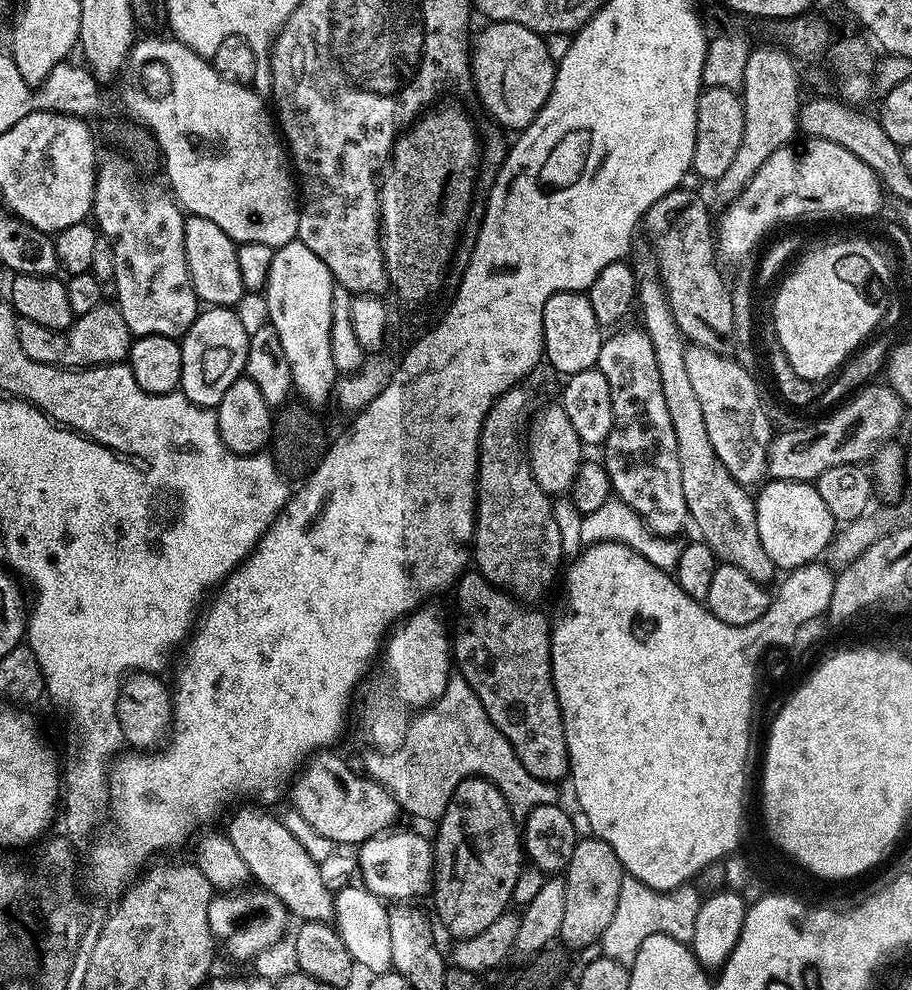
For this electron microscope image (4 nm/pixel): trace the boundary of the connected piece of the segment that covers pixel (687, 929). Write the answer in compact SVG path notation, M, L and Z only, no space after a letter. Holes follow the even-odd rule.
M625 875L622 880L622 888L619 891L618 908L614 912L614 918L611 924L603 932L600 939L601 953L610 957L612 960L618 961L620 964L630 966L637 958L637 952L641 948L643 942L642 936L638 934L640 930L640 922L628 922L626 912L628 908L624 906L632 906L632 914L634 914L634 902L642 902L646 906L646 902L662 902L662 922L650 922L650 930L652 928L660 928L660 933L671 936L676 941L689 943L694 936L694 922L696 921L697 910L700 909L702 900L698 898L698 894L693 890L693 885L687 884L679 889L675 889L673 893L656 893L652 888L646 886L641 880L634 879L632 876ZM636 930L636 932L632 932Z

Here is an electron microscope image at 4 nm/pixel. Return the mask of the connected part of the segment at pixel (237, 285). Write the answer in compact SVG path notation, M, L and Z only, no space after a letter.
M189 215L185 219L184 249L186 250L186 262L196 295L205 305L236 306L236 303L243 296L246 296L242 274L238 270L237 247L236 241L225 234L222 226L214 226L214 222L210 222L210 218Z

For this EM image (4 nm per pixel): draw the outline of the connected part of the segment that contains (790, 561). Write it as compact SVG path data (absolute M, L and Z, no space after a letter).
M769 479L760 490L760 496L758 492L755 497L758 538L762 538L764 549L770 554L777 569L791 570L823 557L820 555L823 552L825 555L838 531L838 521L827 509L815 483Z

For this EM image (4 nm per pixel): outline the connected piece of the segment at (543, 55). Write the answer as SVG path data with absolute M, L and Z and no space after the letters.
M497 20L487 25L474 42L476 55L476 72L480 80L481 91L487 100L486 111L501 129L516 128L522 130L542 110L542 106L550 98L550 90L554 86L557 61L553 60L548 49L547 39L541 33L514 22L513 20Z

